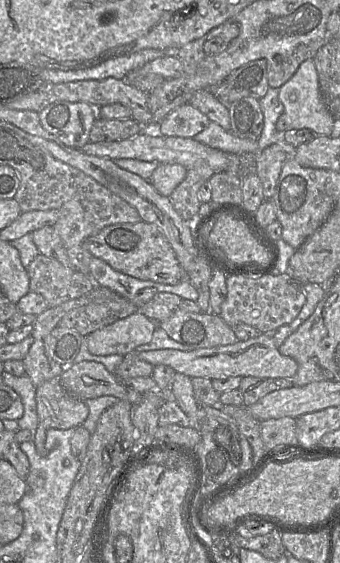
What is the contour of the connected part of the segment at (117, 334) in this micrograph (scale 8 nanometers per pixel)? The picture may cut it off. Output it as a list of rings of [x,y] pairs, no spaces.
[[[137,311],[136,313],[117,320],[111,325],[107,325],[99,330],[94,331],[93,333],[89,334],[87,336],[87,343],[88,343],[88,350],[91,354],[93,355],[99,355],[99,356],[107,356],[107,355],[126,355],[129,352],[134,351],[134,349],[140,345],[147,344],[152,340],[153,333],[156,329],[156,323],[161,323],[161,322],[156,322],[147,316],[145,316],[143,313],[140,311]]]

